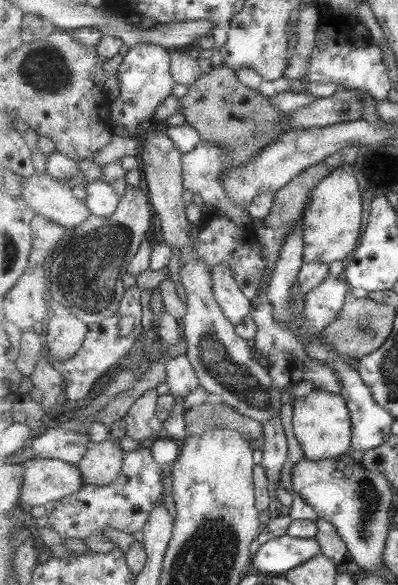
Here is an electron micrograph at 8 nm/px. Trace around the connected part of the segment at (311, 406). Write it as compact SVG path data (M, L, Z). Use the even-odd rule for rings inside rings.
M313 388L305 396L294 399L293 427L306 459L311 461L342 457L350 452L354 442L354 427L347 400L327 390Z

